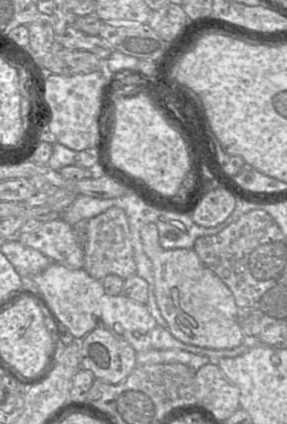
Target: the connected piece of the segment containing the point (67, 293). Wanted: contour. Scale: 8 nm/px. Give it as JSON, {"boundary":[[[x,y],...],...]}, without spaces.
{"boundary":[[[52,262],[44,271],[32,278],[32,285],[27,286],[45,297],[60,322],[75,340],[82,340],[96,327],[104,327],[115,336],[124,339],[136,352],[152,348],[151,334],[157,322],[146,304],[131,300],[124,295],[107,294],[102,282],[90,276],[84,268],[70,268]]]}

